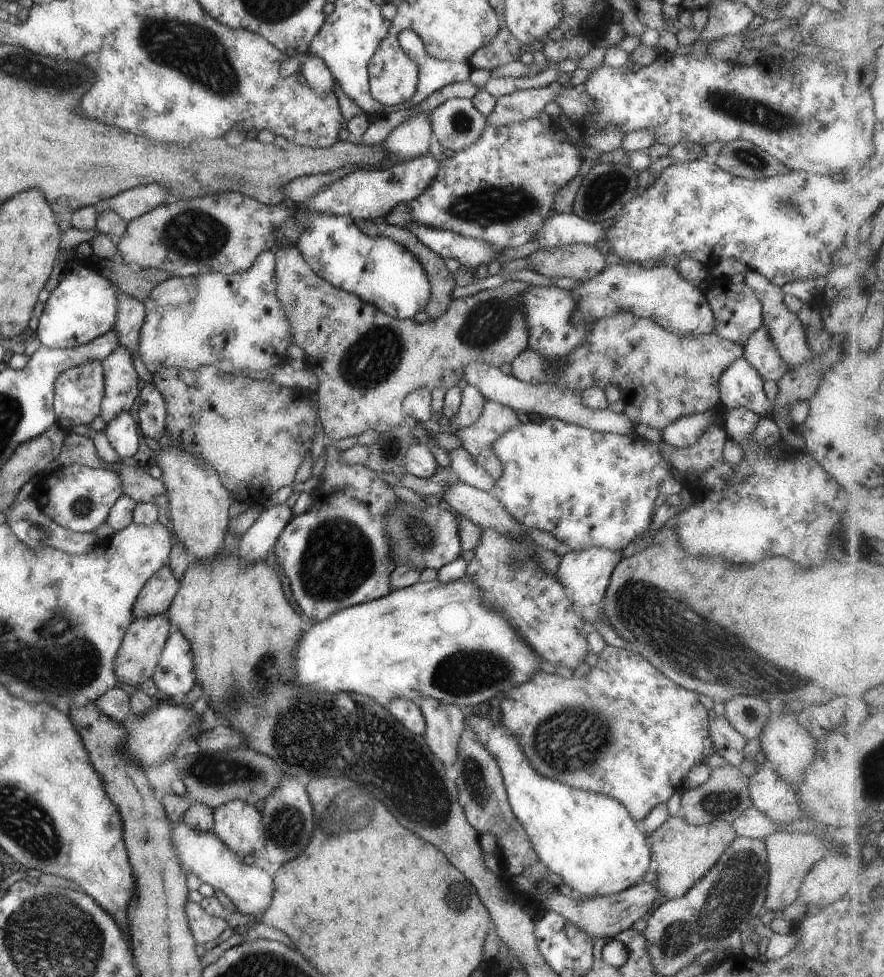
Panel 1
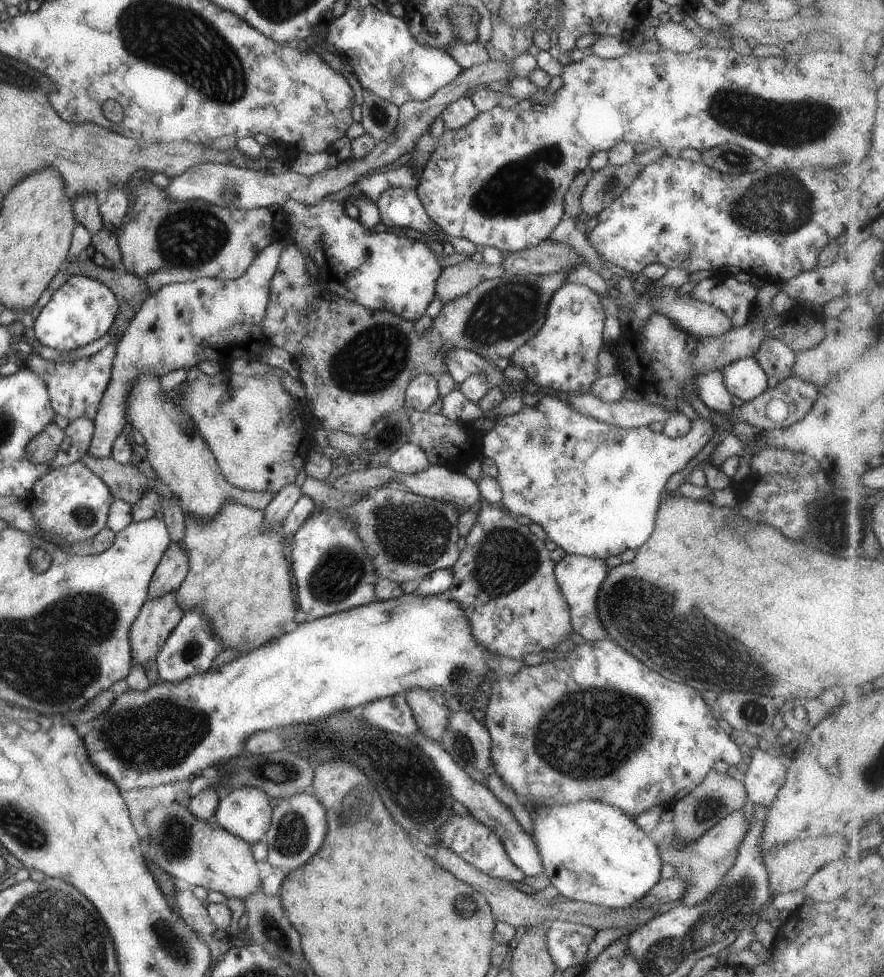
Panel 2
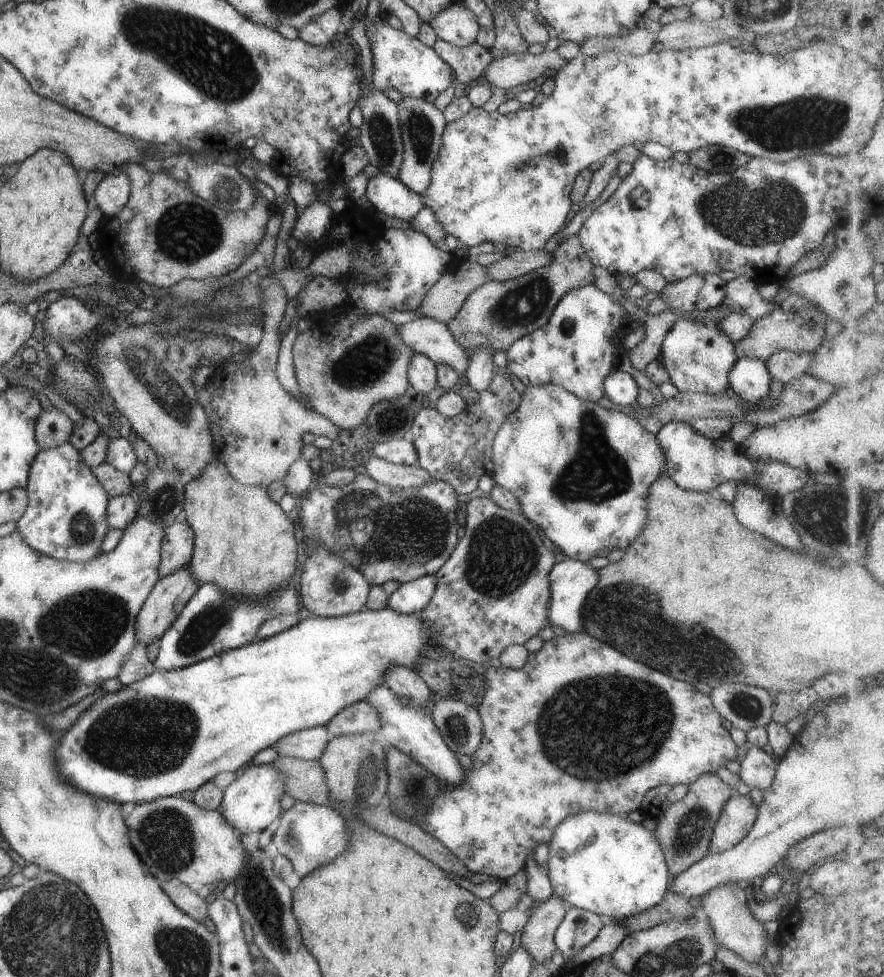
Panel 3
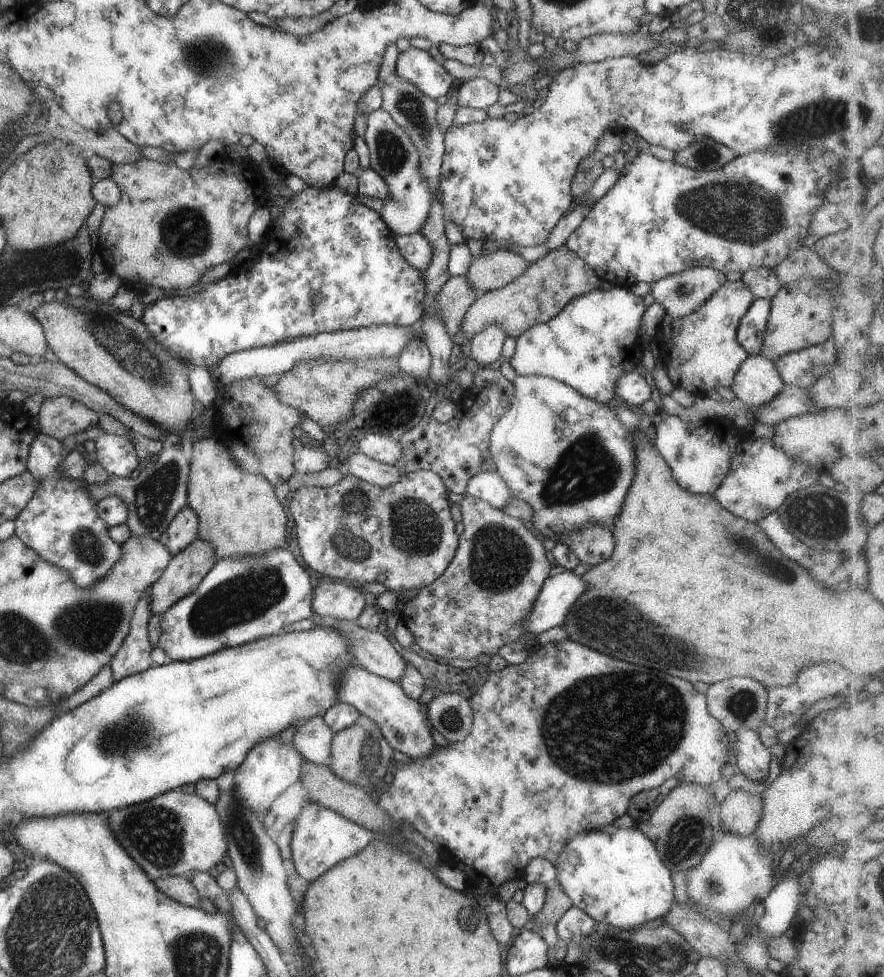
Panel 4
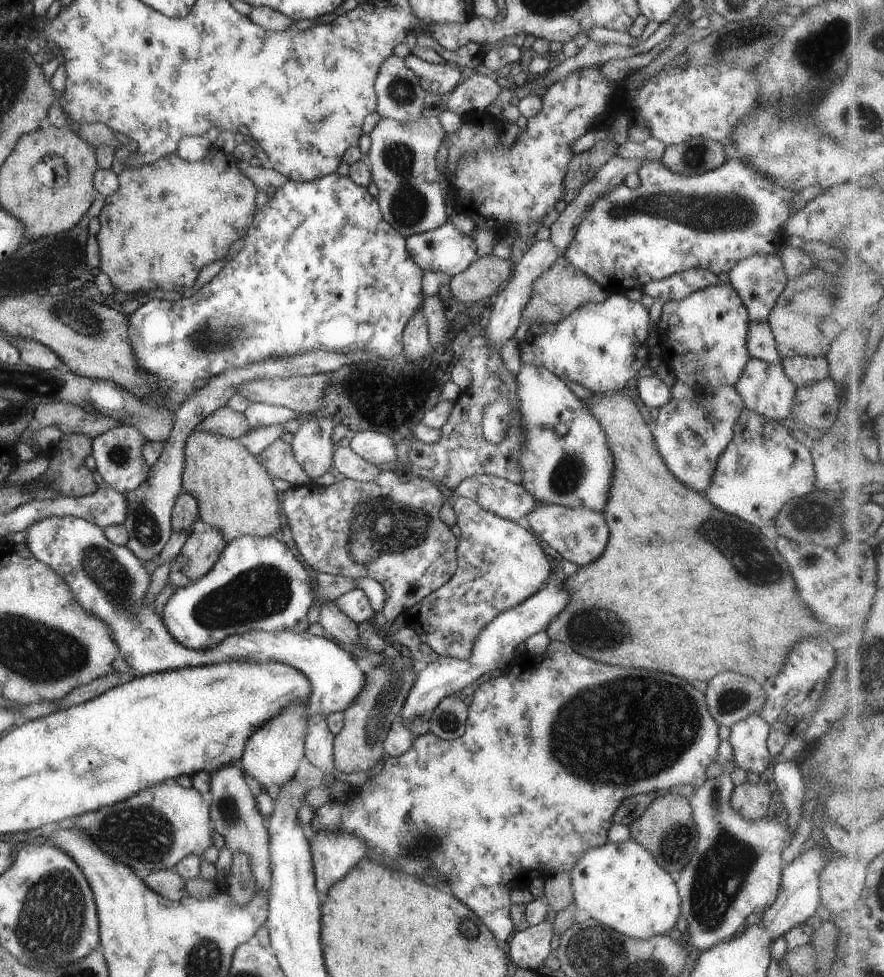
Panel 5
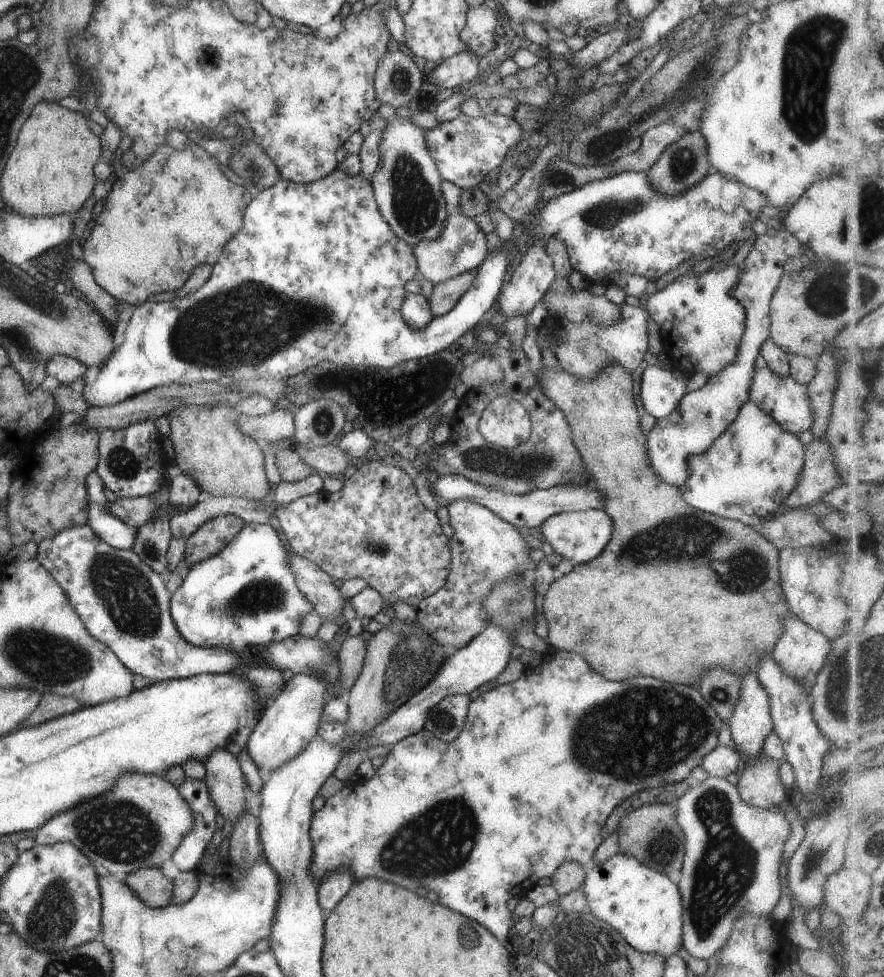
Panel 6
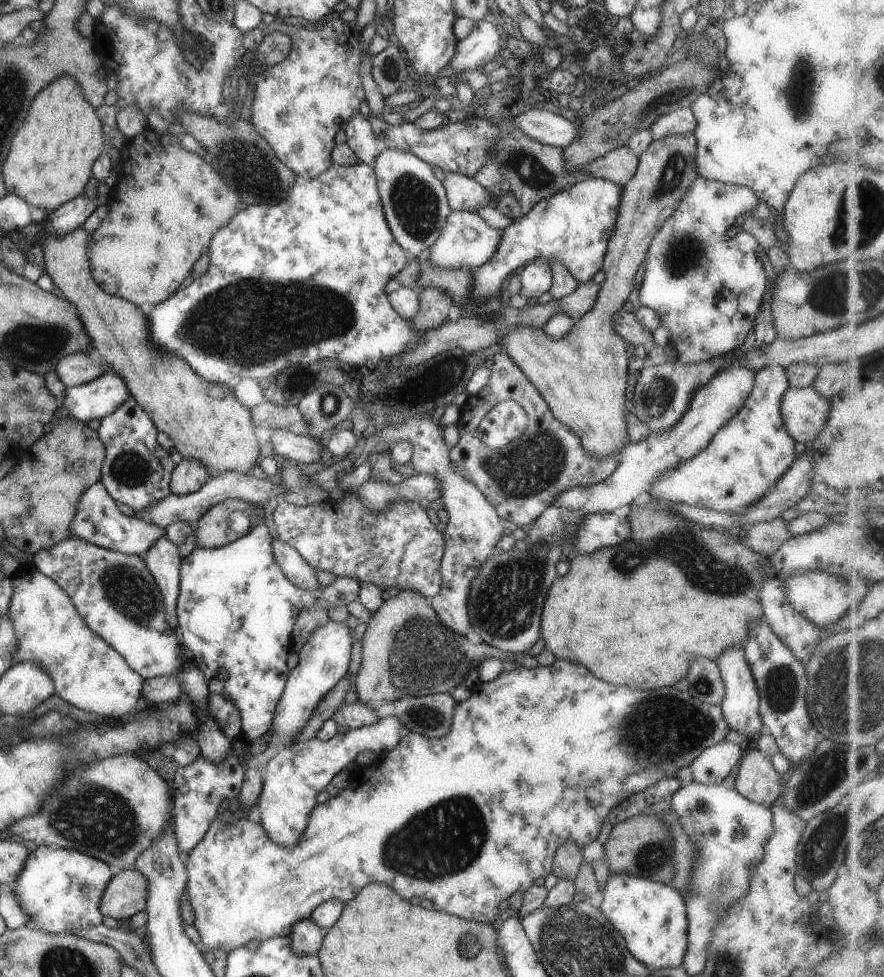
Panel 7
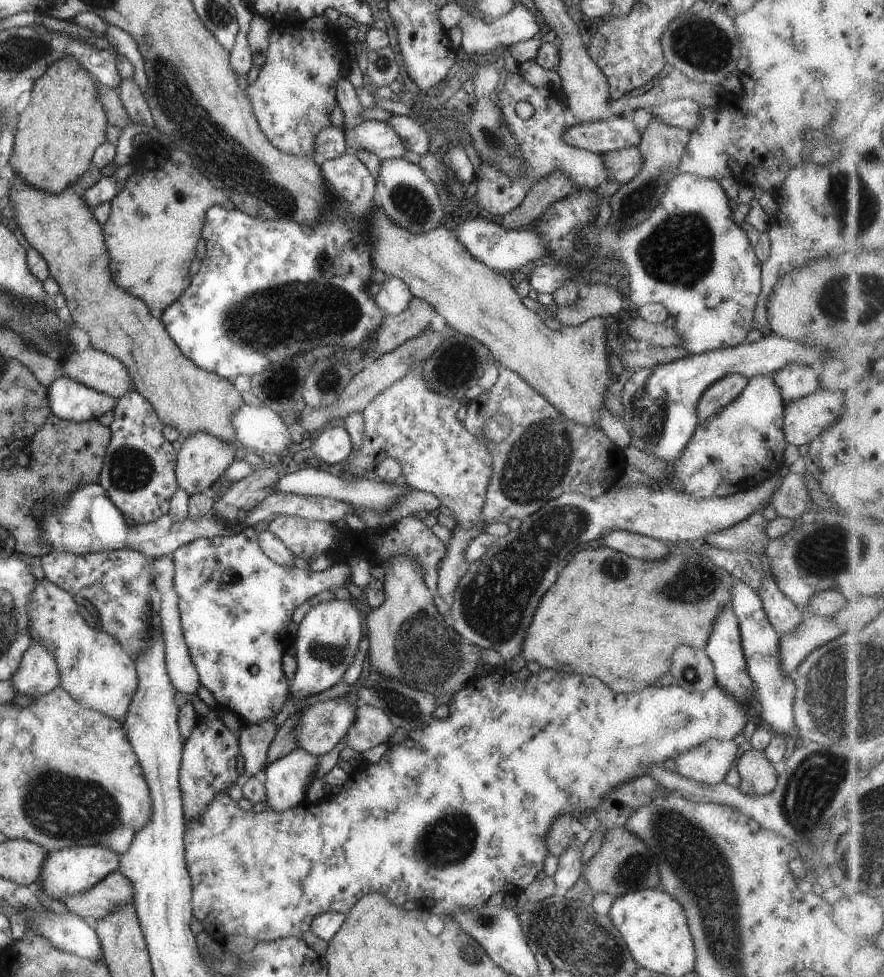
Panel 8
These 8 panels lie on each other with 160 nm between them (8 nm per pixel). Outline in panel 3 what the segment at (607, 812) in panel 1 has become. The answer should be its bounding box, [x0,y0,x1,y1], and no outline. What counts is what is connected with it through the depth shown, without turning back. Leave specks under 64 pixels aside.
[546,811,669,920]

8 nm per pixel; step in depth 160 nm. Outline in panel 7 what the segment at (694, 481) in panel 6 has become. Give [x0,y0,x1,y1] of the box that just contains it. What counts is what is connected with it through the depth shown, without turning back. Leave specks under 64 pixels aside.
[647,366,796,513]

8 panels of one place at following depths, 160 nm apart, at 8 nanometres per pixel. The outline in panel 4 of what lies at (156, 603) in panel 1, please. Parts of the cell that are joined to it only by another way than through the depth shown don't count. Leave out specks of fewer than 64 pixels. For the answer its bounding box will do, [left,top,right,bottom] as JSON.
[158,506,197,555]

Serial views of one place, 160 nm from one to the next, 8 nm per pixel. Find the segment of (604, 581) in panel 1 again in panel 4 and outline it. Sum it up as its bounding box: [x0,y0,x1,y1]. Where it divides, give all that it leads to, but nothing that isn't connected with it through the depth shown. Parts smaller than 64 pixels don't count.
[522,569,587,635]

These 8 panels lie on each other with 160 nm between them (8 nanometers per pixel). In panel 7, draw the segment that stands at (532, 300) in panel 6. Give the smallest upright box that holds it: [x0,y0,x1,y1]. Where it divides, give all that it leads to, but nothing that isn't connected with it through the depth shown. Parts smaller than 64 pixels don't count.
[519,259,552,298]

